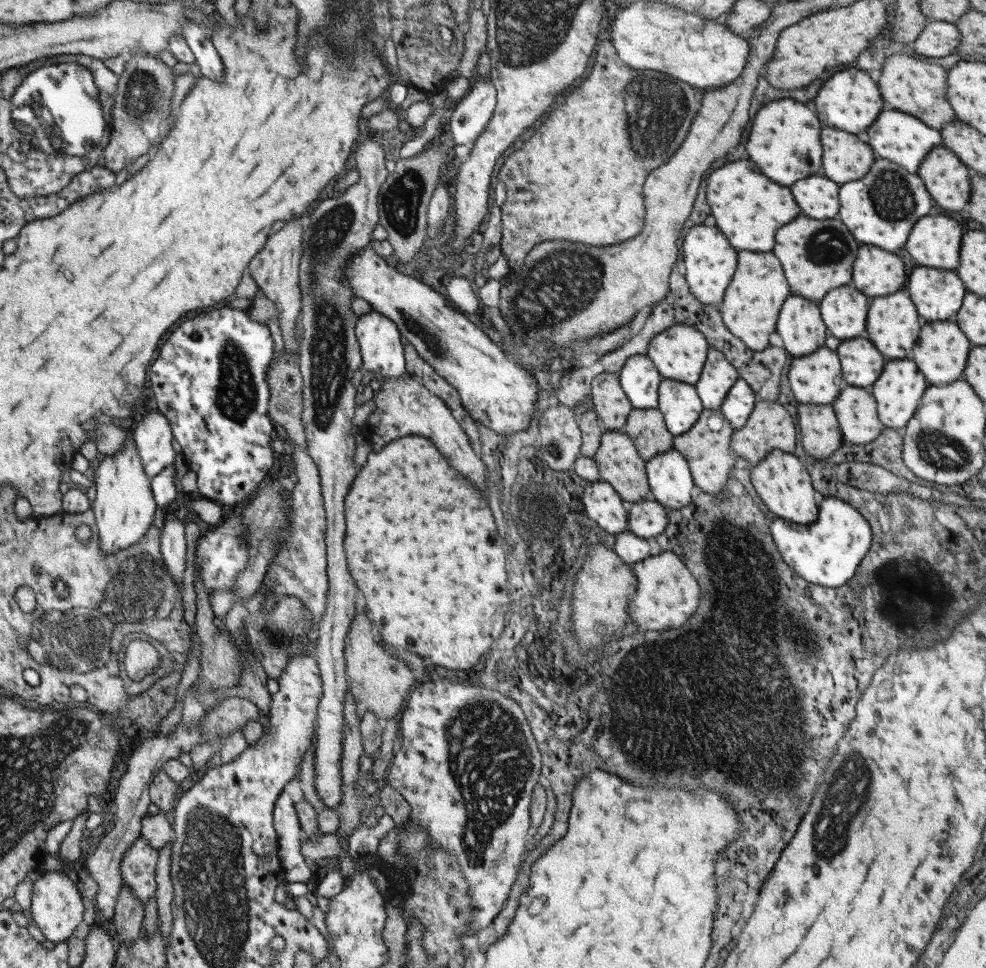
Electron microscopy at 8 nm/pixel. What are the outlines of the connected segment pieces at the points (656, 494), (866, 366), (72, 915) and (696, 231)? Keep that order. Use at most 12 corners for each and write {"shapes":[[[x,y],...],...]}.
{"shapes":[[[672,448],[645,462],[650,495],[668,510],[698,492]],[[845,339],[837,348],[843,378],[872,386],[884,358],[870,340]],[[64,872],[34,881],[27,915],[46,940],[72,937],[85,913]],[[718,228],[683,240],[684,278],[702,304],[720,304],[737,250]]]}

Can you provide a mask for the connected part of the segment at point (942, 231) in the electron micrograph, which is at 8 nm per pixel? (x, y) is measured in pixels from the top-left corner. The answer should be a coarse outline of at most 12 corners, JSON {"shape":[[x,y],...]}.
{"shape":[[920,218],[903,246],[918,266],[954,270],[962,228]]}

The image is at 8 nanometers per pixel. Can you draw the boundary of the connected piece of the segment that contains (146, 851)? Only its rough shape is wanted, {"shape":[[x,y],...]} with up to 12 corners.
{"shape":[[134,839],[120,861],[123,884],[145,907],[157,896],[159,851]]}

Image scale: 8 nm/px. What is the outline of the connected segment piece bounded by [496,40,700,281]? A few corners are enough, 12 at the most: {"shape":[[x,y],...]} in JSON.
{"shape":[[599,41],[499,171],[510,281],[549,240],[638,236],[691,84]]}

